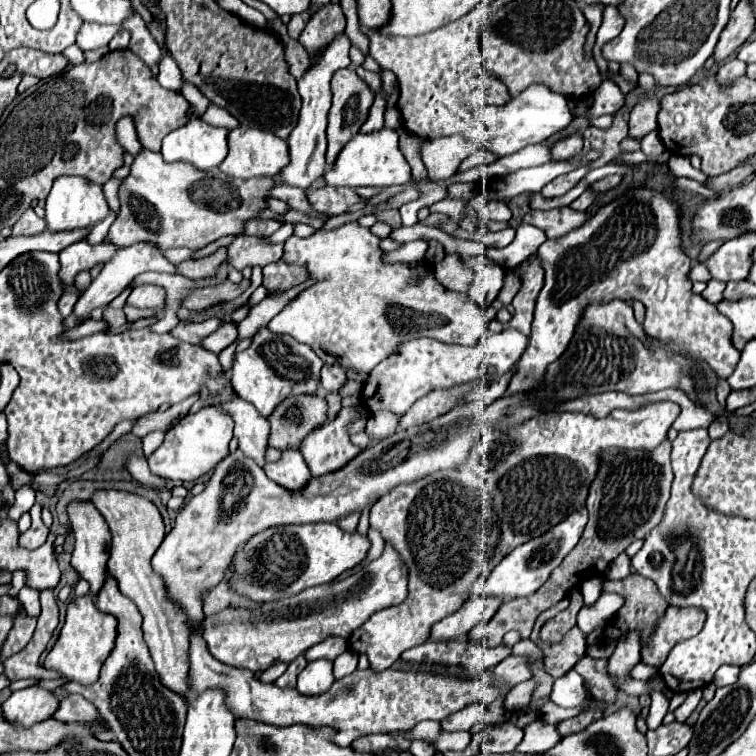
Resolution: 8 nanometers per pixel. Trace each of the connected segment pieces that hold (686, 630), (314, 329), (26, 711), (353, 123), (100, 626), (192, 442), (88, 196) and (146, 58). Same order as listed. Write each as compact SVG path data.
M669 606L655 628L655 634L651 636L649 646L641 650L641 660L649 666L659 668L671 648L677 642L695 636L703 628L705 620L706 613L699 608Z
M349 222L337 230L315 232L309 238L291 236L285 242L283 262L291 266L305 266L307 280L317 280L317 284L299 292L271 322L267 328L277 334L291 334L299 342L313 348L315 354L329 354L337 358L343 370L355 370L357 374L371 372L383 358L387 358L395 346L403 340L429 336L439 342L455 342L473 346L487 330L487 320L479 304L465 292L447 290L437 282L433 268L423 268L409 262L385 262L385 252L381 250L381 238L369 232L369 228Z
M29 686L23 690L13 692L3 704L3 716L13 726L29 726L29 722L51 718L51 714L57 710L59 700L43 688Z
M347 66L347 68L341 68L333 74L331 78L331 90L333 90L333 106L329 110L329 126L327 126L327 140L329 140L329 146L327 146L327 164L331 166L331 162L337 158L339 150L347 144L347 140L351 140L361 124L365 122L367 118L367 112L369 112L369 106L373 104L373 90L357 76L355 68L353 66Z
M91 596L75 598L67 608L65 626L59 634L59 640L45 658L45 668L57 670L61 676L75 680L83 686L91 686L93 682L97 682L99 670L109 652L113 650L115 638L117 638L117 620L111 614L97 610Z
M203 408L195 414L187 414L181 418L173 428L167 430L163 444L147 458L149 470L153 474L177 480L177 482L191 482L197 480L199 476L207 474L217 466L219 460L227 456L227 446L233 436L233 420L225 416L217 408Z
M61 176L53 182L53 188L47 196L45 204L45 220L47 228L51 232L63 232L63 230L77 230L77 228L93 228L109 214L109 206L103 198L101 186L89 182L81 176Z
M135 12L129 20L125 20L123 24L125 30L131 32L131 42L129 42L129 50L133 54L137 54L147 66L157 66L159 58L161 58L161 46L155 42L155 38L149 34L143 18Z

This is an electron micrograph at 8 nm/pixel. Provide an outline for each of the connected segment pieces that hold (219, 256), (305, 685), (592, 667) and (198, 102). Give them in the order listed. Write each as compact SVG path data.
M225 246L215 250L211 256L205 256L199 260L179 262L179 264L175 264L175 268L187 278L205 278L205 276L211 276L223 260L225 260Z
M315 660L305 666L305 670L297 678L297 690L303 696L319 696L325 694L333 686L333 662Z
M584 656L574 666L574 670L582 676L597 703L609 706L616 698L618 690L607 674L608 660Z
M182 79L181 94L189 100L189 104L191 104L191 110L193 110L193 114L195 114L195 118L199 118L199 116L205 112L207 104L209 104L209 100L205 98L205 94L202 94L193 84L185 81L184 79Z

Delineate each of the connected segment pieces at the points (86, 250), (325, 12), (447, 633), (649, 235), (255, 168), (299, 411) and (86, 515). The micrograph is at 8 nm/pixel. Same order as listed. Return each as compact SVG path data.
M87 238L73 242L65 250L59 252L59 278L63 286L73 286L75 276L83 270L91 270L93 266L105 266L113 254L117 254L121 246L113 246L109 240L103 240L99 244L89 244Z
M329 2L329 6L321 6L315 18L307 22L305 30L299 36L299 42L313 56L321 52L321 48L343 30L345 30L345 16L341 12L341 6L337 2Z
M489 596L471 598L461 606L461 610L457 610L455 614L433 624L429 640L447 642L449 638L465 638L477 624L493 618L493 614L499 610L499 606L501 606L501 600L497 600L497 598L489 598Z
M647 188L627 190L623 196L615 198L611 204L599 208L595 216L591 216L581 228L571 230L569 234L557 240L545 240L537 258L545 270L545 286L537 298L535 320L529 336L529 346L525 354L517 362L517 374L511 378L507 394L531 390L545 372L545 368L559 358L569 346L577 322L585 312L585 306L593 302L611 302L611 300L641 300L647 308L645 316L645 332L653 338L659 338L665 344L675 344L687 356L703 360L719 380L725 380L739 362L739 350L731 342L733 324L729 318L721 316L717 304L707 302L703 296L691 292L691 281L687 278L691 269L691 260L679 248L679 206L669 200L661 192L653 192Z
M235 128L229 132L227 142L229 142L229 154L221 162L219 170L231 178L249 180L249 178L261 178L261 176L275 176L287 164L287 142L265 130Z
M297 394L297 396L289 396L285 398L285 402L281 402L281 406L277 406L277 410L273 410L273 414L267 418L271 424L271 434L269 434L269 446L277 448L277 450L285 450L285 448L299 448L301 440L315 430L319 424L323 424L327 420L327 400L319 394Z
M73 500L67 506L67 514L71 520L71 530L75 534L75 550L71 558L71 566L81 574L91 584L91 594L95 596L105 580L105 570L107 570L107 558L109 558L109 542L111 542L111 532L99 514L99 510L93 506L91 500Z

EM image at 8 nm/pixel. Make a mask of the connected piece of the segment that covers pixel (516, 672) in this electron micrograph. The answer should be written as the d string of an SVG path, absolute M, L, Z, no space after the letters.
M509 656L505 662L499 662L493 670L495 678L503 680L507 686L515 686L519 682L525 682L531 678L531 666L533 662L519 658L519 656Z

